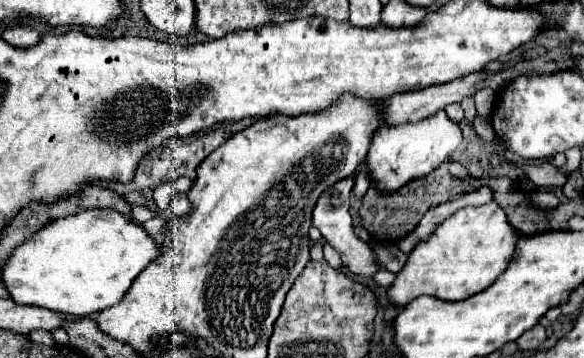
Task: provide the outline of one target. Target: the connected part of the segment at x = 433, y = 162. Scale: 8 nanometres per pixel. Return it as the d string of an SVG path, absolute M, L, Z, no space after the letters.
M439 111L417 123L403 123L391 127L379 127L373 135L369 153L367 153L367 169L373 181L379 183L381 191L397 191L405 183L419 179L439 167L461 143L461 129L455 121L447 117L445 111Z

